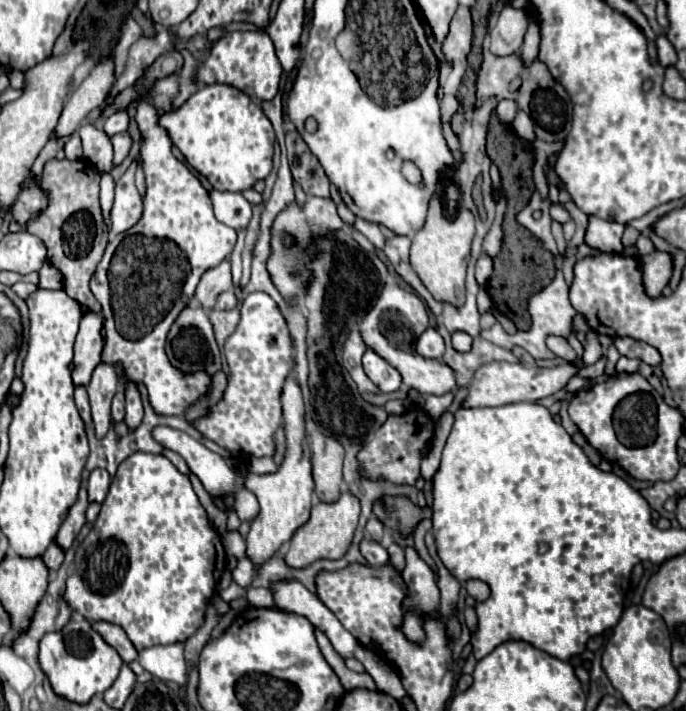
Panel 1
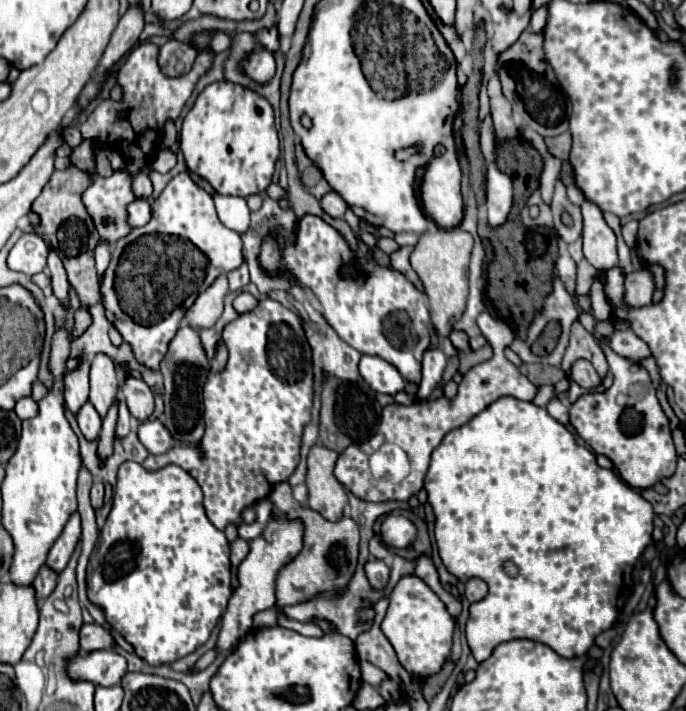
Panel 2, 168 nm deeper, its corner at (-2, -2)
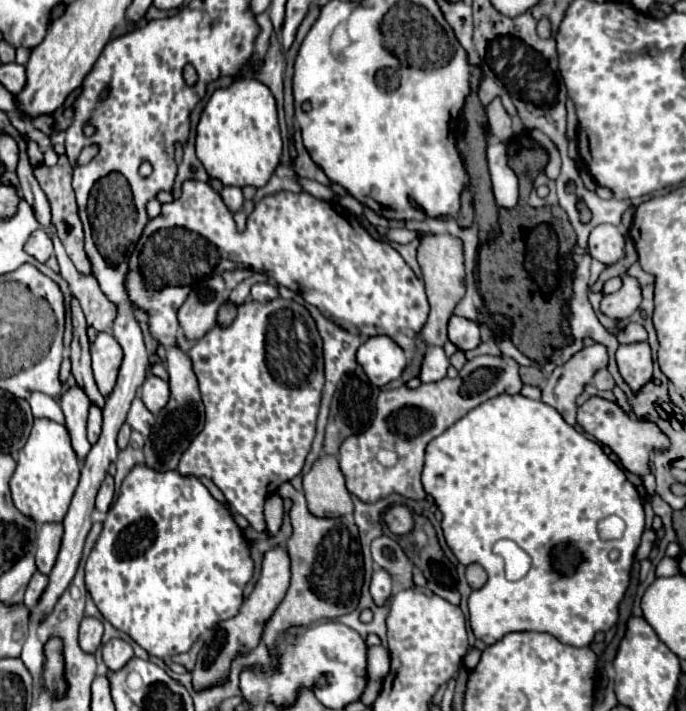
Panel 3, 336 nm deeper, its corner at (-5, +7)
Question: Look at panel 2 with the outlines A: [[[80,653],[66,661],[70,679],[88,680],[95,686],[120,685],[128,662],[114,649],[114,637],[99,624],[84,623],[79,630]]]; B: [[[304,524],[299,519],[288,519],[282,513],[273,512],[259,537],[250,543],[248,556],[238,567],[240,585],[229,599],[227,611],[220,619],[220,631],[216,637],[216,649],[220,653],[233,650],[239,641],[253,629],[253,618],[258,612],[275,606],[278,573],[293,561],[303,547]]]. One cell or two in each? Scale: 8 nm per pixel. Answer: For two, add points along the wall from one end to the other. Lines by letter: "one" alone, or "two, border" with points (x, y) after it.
A: two, border (113, 649), (96, 649), (87, 653), (80, 653)
B: one

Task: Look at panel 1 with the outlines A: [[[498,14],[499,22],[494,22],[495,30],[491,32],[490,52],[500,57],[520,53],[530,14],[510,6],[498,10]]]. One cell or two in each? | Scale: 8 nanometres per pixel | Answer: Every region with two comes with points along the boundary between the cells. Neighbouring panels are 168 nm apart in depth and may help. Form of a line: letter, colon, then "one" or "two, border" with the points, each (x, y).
A: one

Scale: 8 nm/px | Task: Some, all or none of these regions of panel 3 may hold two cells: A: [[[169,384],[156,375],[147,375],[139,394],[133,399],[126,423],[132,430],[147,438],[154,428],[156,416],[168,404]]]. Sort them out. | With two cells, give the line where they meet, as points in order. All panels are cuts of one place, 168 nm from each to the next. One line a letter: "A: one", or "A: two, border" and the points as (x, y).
A: two, border (139, 393), (143, 404), (155, 416)

